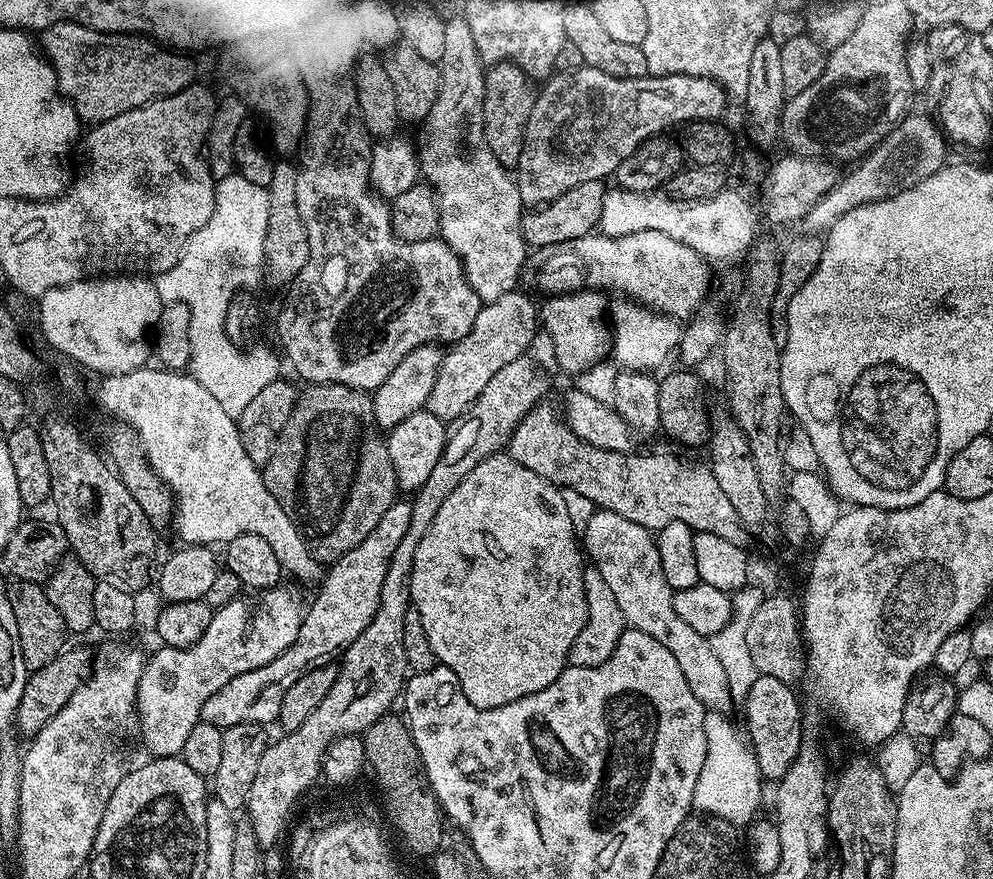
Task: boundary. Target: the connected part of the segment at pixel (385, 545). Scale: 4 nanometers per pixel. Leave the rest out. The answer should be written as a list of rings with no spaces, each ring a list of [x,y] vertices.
[[[404,498],[397,499],[390,510],[382,514],[378,526],[374,526],[374,530],[370,530],[370,534],[366,534],[366,538],[362,538],[354,550],[331,561],[329,568],[332,569],[323,573],[315,589],[316,597],[308,613],[303,613],[298,638],[294,638],[294,642],[290,642],[290,646],[286,646],[286,650],[278,654],[274,662],[266,662],[266,666],[258,666],[258,670],[238,674],[238,678],[230,678],[222,690],[214,690],[214,694],[202,702],[201,721],[223,729],[239,724],[268,726],[271,720],[273,723],[282,710],[282,698],[286,698],[286,690],[290,690],[290,686],[294,686],[294,682],[298,682],[298,678],[302,678],[302,674],[310,669],[333,663],[374,618],[387,566],[394,550],[406,535],[411,514],[411,503]]]

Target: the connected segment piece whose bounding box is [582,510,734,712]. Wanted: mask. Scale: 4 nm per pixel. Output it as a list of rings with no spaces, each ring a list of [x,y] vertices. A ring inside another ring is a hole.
[[[603,510],[593,513],[588,525],[582,528],[582,548],[591,567],[606,578],[614,598],[618,598],[625,625],[642,630],[642,634],[650,634],[650,638],[662,642],[662,646],[678,658],[678,666],[682,666],[682,674],[686,674],[686,682],[690,690],[694,690],[694,698],[698,698],[705,709],[714,712],[728,710],[734,703],[734,697],[730,682],[726,682],[726,670],[722,668],[722,662],[718,662],[718,654],[714,654],[711,639],[698,634],[698,630],[678,618],[672,597],[674,590],[666,582],[666,574],[662,574],[662,558],[658,558],[655,535],[638,526],[638,522],[622,518],[622,514]]]

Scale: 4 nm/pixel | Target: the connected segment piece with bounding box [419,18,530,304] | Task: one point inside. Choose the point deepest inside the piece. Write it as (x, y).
(480, 220)

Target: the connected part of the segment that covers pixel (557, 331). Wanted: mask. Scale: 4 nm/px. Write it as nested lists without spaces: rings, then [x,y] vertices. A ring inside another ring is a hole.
[[[585,290],[582,292],[568,292],[565,296],[549,296],[538,308],[538,316],[542,321],[543,331],[551,336],[554,342],[556,362],[561,373],[576,372],[583,374],[589,368],[603,365],[603,360],[609,359],[612,347],[612,332],[610,331],[610,304],[607,304],[605,293],[600,290]]]

